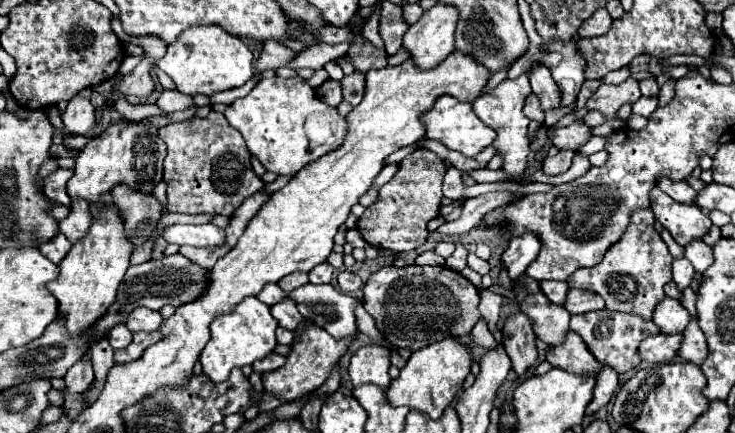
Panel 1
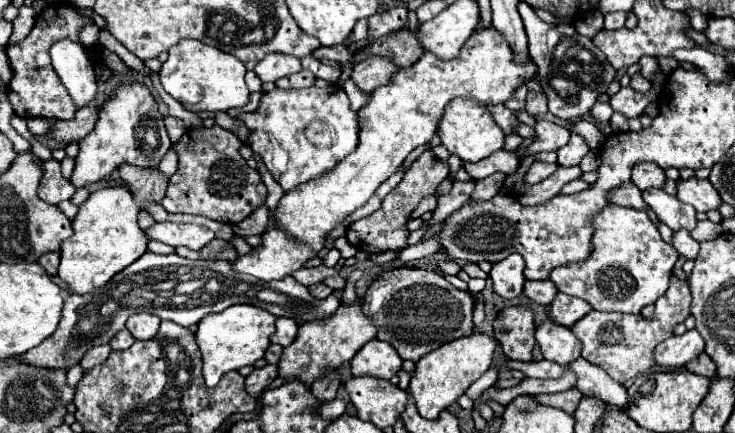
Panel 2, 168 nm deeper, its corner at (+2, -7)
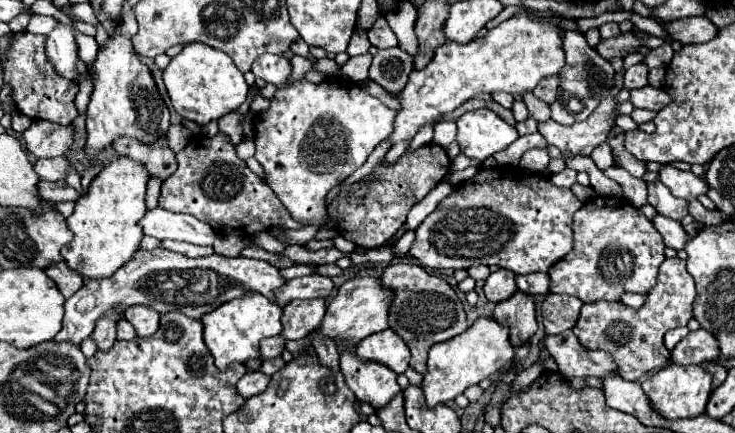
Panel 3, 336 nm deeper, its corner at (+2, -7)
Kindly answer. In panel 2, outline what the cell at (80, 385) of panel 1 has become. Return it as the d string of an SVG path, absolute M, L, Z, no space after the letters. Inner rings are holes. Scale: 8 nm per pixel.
M101 344L101 346L91 348L91 350L83 356L83 360L81 360L83 370L87 372L87 370L91 370L95 364L105 362L105 360L107 360L107 356L109 356L109 352L111 352L111 346L109 346L109 344Z

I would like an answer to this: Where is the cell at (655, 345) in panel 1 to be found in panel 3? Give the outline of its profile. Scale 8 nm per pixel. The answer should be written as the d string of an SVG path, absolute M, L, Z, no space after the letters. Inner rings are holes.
M707 330L689 332L673 350L671 362L675 364L701 364L705 360L715 360L719 352L719 342Z

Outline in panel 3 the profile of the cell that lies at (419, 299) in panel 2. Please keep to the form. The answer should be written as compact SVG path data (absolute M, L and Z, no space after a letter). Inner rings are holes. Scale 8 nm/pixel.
M399 262L399 264L387 266L381 274L381 284L393 294L391 306L389 306L389 328L395 330L403 338L403 342L409 346L411 350L409 366L421 374L425 372L427 352L433 344L451 340L469 328L465 320L463 302L443 278L427 274L417 264Z

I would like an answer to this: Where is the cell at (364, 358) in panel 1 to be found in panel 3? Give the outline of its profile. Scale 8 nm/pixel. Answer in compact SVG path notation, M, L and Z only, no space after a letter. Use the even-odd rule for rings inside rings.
M389 328L383 332L367 336L367 340L363 340L357 346L357 356L365 362L367 360L379 362L397 374L401 374L409 368L409 348Z

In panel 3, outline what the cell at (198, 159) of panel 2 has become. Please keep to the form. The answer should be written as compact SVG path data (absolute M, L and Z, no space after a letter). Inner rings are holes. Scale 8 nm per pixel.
M219 132L213 138L193 136L189 144L177 154L179 168L169 176L161 186L159 208L171 212L183 212L199 218L213 226L217 234L239 234L253 236L257 232L269 230L271 226L301 228L301 222L295 222L281 200L261 182L247 164L235 154L235 146L229 136Z

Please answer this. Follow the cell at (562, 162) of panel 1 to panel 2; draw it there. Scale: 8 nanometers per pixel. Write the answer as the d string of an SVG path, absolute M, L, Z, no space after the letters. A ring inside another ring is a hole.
M571 134L571 140L557 150L559 166L575 166L581 162L581 158L589 152L589 146L581 134Z

